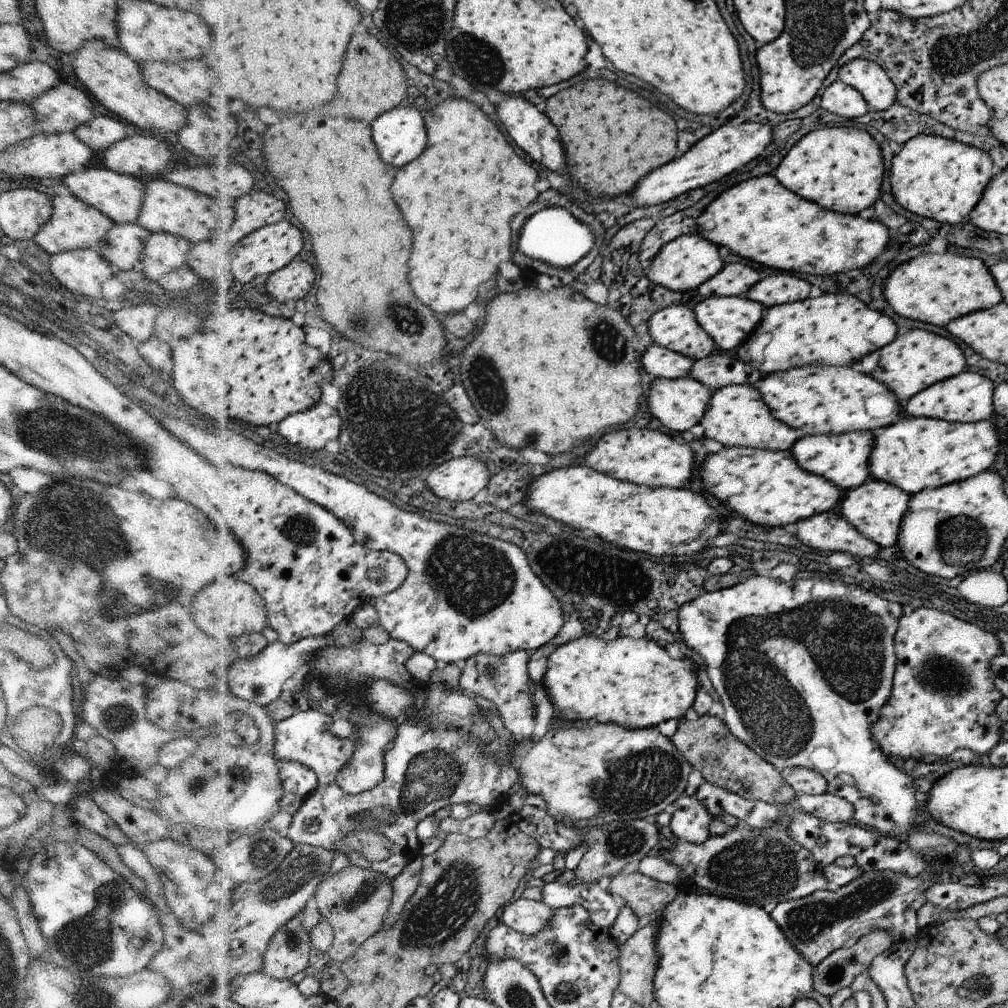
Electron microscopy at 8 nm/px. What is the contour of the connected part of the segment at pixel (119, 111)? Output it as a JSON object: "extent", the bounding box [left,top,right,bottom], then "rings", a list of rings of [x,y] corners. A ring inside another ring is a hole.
{"extent":[72,39,188,132],"rings":[[[90,39],[75,54],[72,70],[92,95],[100,110],[126,122],[129,127],[138,126],[142,130],[175,132],[186,124],[188,108],[168,98],[165,94],[150,88],[141,73],[141,62],[135,61],[124,49],[111,49],[100,39]]]}

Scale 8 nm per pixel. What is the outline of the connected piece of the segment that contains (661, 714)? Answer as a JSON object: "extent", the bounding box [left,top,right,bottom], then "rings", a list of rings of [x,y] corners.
{"extent":[544,635,698,729],"rings":[[[586,635],[564,643],[554,649],[547,660],[544,688],[558,714],[567,720],[597,720],[614,723],[627,729],[656,727],[664,720],[680,720],[697,698],[698,680],[694,661],[686,657],[674,660],[654,639],[647,637],[617,637],[611,641],[594,635]]]}

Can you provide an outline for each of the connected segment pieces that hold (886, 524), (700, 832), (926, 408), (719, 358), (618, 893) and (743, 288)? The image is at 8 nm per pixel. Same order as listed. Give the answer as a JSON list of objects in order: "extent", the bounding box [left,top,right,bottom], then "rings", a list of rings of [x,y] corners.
[{"extent":[836,478,911,547],"rings":[[[870,478],[860,487],[845,491],[836,511],[862,536],[872,540],[879,547],[894,546],[900,538],[901,522],[908,511],[911,498],[909,493],[893,484]]]},{"extent":[669,797,714,845],"rings":[[[682,797],[673,806],[669,827],[676,838],[695,845],[710,838],[708,825],[714,817],[696,797]]]},{"extent":[904,370,995,423],"rings":[[[964,370],[956,376],[937,382],[932,387],[925,388],[924,391],[914,395],[912,399],[908,400],[908,404],[904,404],[904,410],[908,410],[905,415],[930,417],[955,423],[988,421],[992,412],[995,412],[992,408],[994,391],[994,386],[988,377]]]},{"extent":[688,351,762,390],"rings":[[[719,351],[705,359],[693,362],[688,376],[701,381],[711,390],[726,385],[757,385],[762,376],[758,369],[736,358],[731,352]]]},{"extent":[607,872,679,917],"rings":[[[635,872],[629,875],[617,874],[611,878],[607,891],[614,896],[624,906],[630,907],[637,917],[654,914],[658,910],[664,910],[666,906],[677,898],[679,887],[654,880],[653,877],[646,876],[644,873]]]},{"extent":[697,262,758,298],"rings":[[[742,262],[728,263],[697,288],[702,298],[744,296],[758,281],[758,272]]]}]

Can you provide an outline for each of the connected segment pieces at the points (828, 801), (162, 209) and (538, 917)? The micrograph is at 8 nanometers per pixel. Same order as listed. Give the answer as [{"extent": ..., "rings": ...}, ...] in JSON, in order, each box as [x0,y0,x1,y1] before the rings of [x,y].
[{"extent":[794,792,855,823],"rings":[[[828,792],[821,795],[799,795],[794,803],[804,812],[827,823],[848,823],[853,821],[855,814],[850,801]]]},{"extent":[137,174,237,245],"rings":[[[161,174],[147,180],[146,185],[145,199],[143,200],[142,210],[137,223],[151,233],[178,235],[195,245],[196,243],[210,240],[212,233],[219,231],[221,228],[225,228],[228,231],[237,220],[237,205],[235,202],[216,200],[197,190],[178,186],[164,180]]]},{"extent":[502,898,553,936],"rings":[[[519,898],[506,905],[502,912],[502,920],[510,928],[517,929],[520,934],[530,936],[541,931],[550,920],[553,908],[542,901]]]}]

